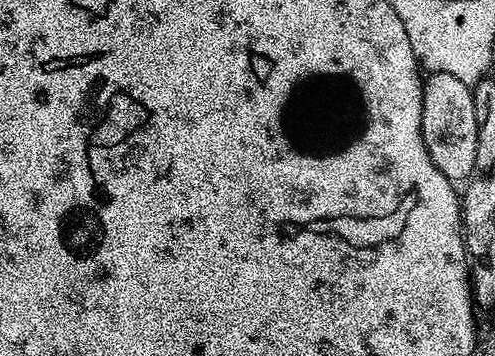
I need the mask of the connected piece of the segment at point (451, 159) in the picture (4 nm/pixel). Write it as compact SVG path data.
M435 71L422 84L422 136L428 157L451 181L466 181L476 171L476 137L478 122L471 84L452 77L452 73Z

